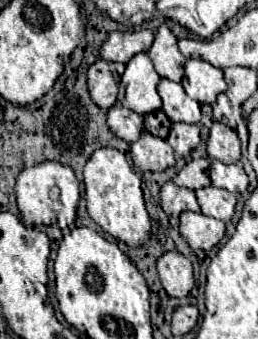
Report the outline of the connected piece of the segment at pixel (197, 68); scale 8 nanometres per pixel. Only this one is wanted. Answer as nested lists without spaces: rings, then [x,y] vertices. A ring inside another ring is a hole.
[[[189,59],[185,63],[185,93],[199,101],[213,105],[219,93],[227,91],[227,83],[223,79],[223,71],[213,67],[203,59]]]

